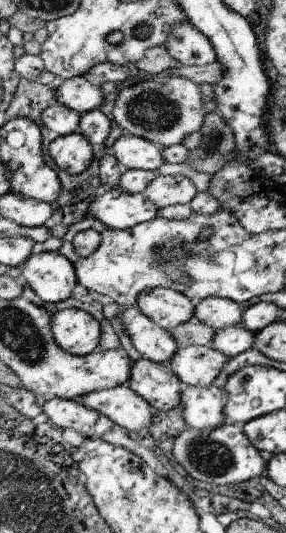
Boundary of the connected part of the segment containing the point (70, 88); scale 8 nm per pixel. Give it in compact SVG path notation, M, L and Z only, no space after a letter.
M72 77L58 81L55 100L83 115L100 106L103 94L99 86L91 85L85 77Z

